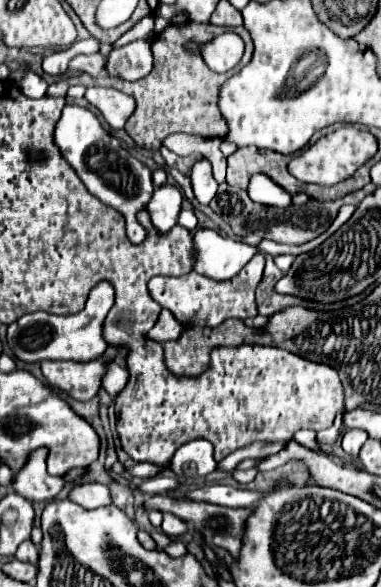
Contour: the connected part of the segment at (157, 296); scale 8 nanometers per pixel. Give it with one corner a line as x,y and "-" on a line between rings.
255,253
251,261
229,281
213,281
203,275
181,275
181,277
153,277
149,281
151,297
165,309
169,309
183,327
217,327
225,319
237,317
247,319
257,315
255,289
263,277
265,257

